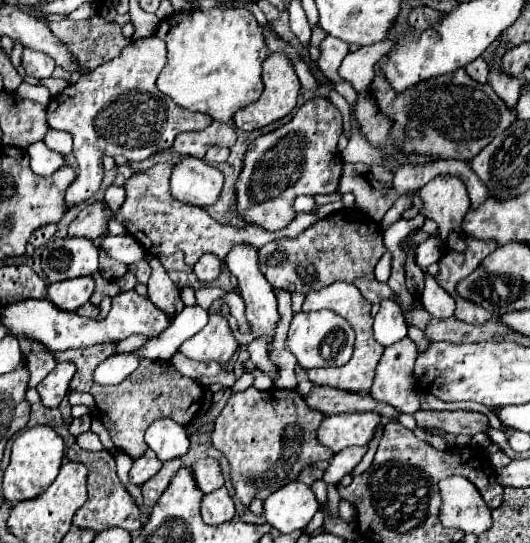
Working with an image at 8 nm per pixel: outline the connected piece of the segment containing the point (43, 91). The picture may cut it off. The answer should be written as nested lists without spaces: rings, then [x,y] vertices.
[[[23,81],[23,83],[19,85],[17,93],[19,93],[21,97],[31,99],[31,101],[37,101],[37,103],[41,103],[41,105],[49,105],[49,101],[51,101],[51,95],[49,95],[47,87],[43,87],[43,85],[29,85],[29,83]]]

